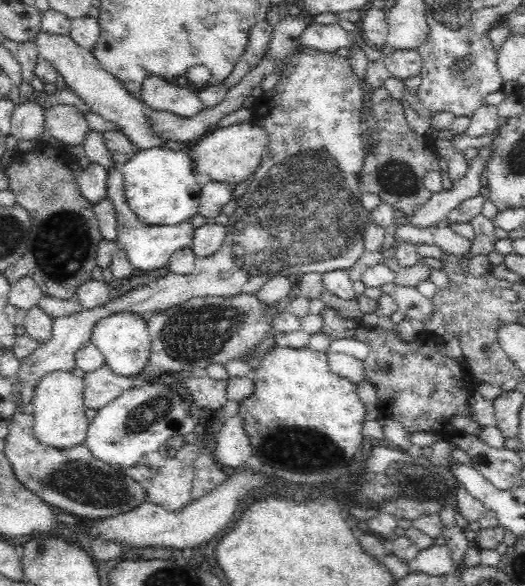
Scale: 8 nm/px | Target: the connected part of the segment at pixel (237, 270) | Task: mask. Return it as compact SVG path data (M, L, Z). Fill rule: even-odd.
M303 48L303 51L291 58L290 65L286 67L276 85L255 94L252 104L253 120L265 130L269 141L255 170L255 179L239 200L233 214L229 216L222 246L212 253L212 256L196 259L194 271L190 275L178 275L170 271L150 284L132 289L132 292L120 296L118 300L54 319L50 340L40 343L32 354L19 362L16 381L18 392L25 404L25 408L22 407L20 412L29 411L35 388L46 373L71 372L75 367L76 350L89 343L94 326L107 316L130 311L148 318L156 312L165 311L194 298L234 297L244 293L256 295L266 282L276 276L289 277L308 272L324 274L337 269L350 269L358 262L364 252L363 221L367 216L367 211L360 201L362 190L358 186L360 170L364 164L365 146L364 130L358 114L363 108L365 94L353 72L349 58L338 53Z

